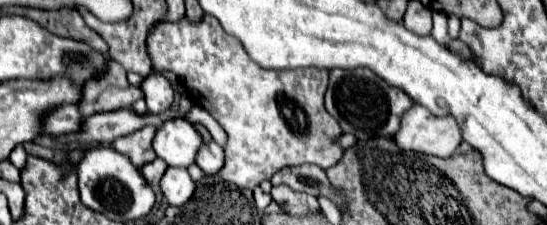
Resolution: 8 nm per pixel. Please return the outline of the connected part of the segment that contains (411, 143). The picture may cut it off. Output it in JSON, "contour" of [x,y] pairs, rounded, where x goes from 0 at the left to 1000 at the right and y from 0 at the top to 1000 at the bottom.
{"contour":[[[759,462],[733,524],[718,622],[729,667],[821,702],[843,640],[843,578],[828,524],[792,516],[781,480]]]}

